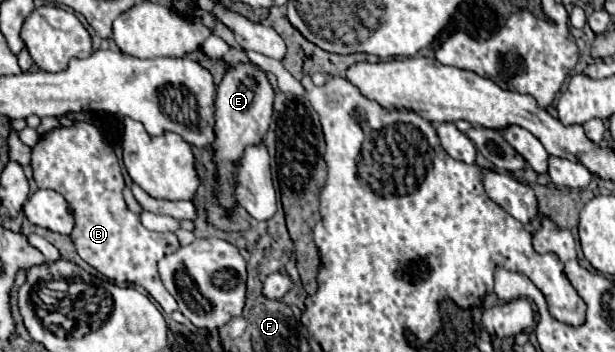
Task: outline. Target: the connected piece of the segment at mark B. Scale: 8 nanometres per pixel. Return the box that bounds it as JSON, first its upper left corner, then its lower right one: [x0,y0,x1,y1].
[31,123,179,313]

